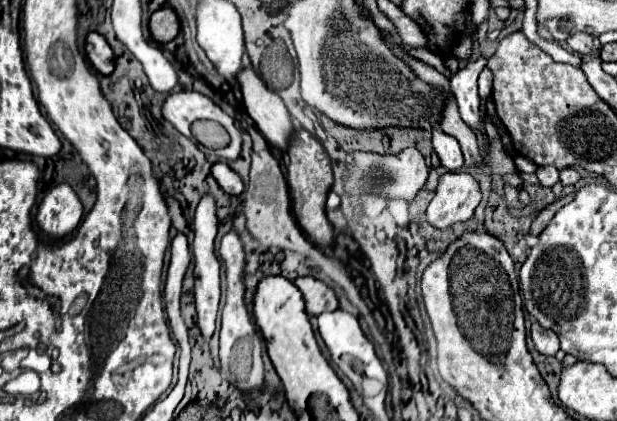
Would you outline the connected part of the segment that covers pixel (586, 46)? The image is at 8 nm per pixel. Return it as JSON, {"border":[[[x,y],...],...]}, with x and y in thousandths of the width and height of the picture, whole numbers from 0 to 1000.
{"border":[[[929,81],[919,90],[919,105],[929,124],[938,124],[938,128],[955,128],[961,119],[961,86],[955,81]]]}

